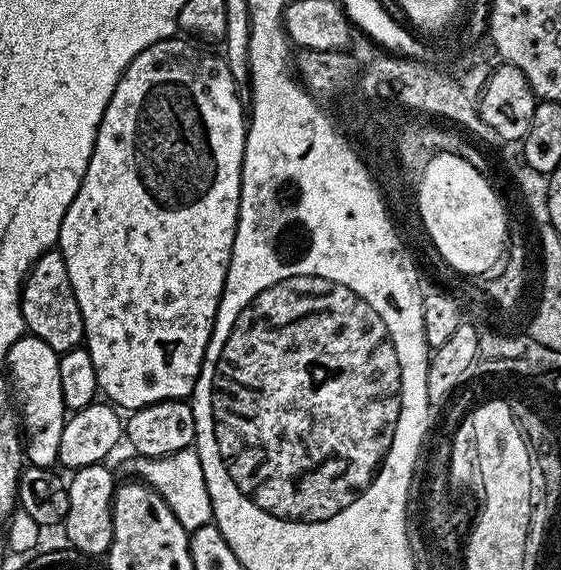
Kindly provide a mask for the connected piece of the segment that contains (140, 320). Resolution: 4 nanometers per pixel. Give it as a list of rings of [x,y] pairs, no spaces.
[[[175,36],[144,48],[144,52],[140,52],[140,56],[136,56],[136,60],[128,64],[112,92],[112,100],[108,100],[108,108],[98,125],[92,156],[88,160],[80,192],[76,192],[76,200],[72,200],[58,233],[57,249],[62,251],[64,264],[68,268],[68,280],[72,280],[72,292],[76,292],[76,304],[80,304],[86,329],[84,348],[92,356],[98,389],[103,395],[107,394],[105,397],[115,407],[126,412],[157,402],[186,400],[193,395],[194,385],[202,372],[202,361],[206,359],[208,340],[230,267],[242,195],[242,161],[248,118],[244,113],[244,102],[238,99],[239,83],[232,76],[225,57],[218,55],[217,58],[206,50],[209,49],[185,37]]]

